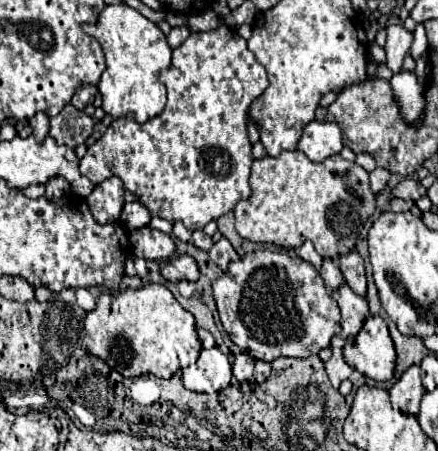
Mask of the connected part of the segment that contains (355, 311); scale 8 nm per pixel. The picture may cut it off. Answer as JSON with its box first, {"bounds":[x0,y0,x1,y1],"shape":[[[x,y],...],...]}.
{"bounds":[333,285,369,339],"shape":[[[341,285],[335,293],[333,293],[333,299],[337,301],[339,309],[341,309],[341,337],[347,339],[347,337],[355,337],[359,333],[359,329],[363,327],[365,319],[369,317],[369,307],[367,307],[367,301],[359,295],[355,295],[349,285]]]}

